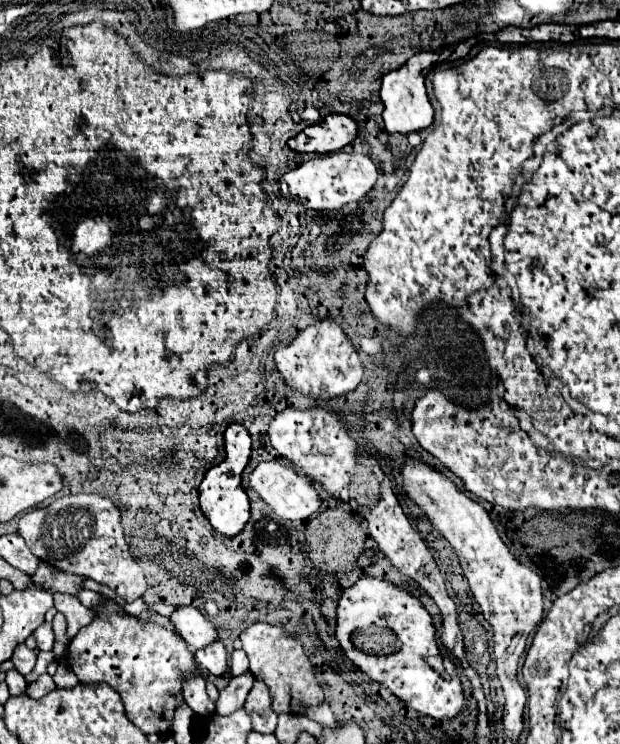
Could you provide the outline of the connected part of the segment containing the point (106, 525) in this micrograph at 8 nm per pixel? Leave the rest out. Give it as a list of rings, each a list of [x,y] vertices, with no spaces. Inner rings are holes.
[[[100,494],[66,496],[54,500],[46,508],[36,508],[20,518],[18,532],[24,536],[30,552],[40,560],[52,562],[52,566],[60,570],[92,578],[112,588],[126,602],[134,602],[148,588],[142,568],[126,546],[118,506]]]

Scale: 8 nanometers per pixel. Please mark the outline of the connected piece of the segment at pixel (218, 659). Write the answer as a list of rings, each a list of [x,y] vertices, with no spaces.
[[[214,642],[196,652],[196,664],[204,666],[214,676],[224,676],[228,672],[228,654],[222,642]]]

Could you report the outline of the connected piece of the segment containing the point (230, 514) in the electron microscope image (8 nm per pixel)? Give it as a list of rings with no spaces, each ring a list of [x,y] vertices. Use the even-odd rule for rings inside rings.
[[[232,424],[226,430],[226,460],[214,468],[208,470],[200,484],[200,508],[204,516],[210,520],[214,530],[218,530],[224,536],[236,536],[250,518],[250,498],[246,490],[242,488],[242,472],[248,466],[250,460],[250,448],[252,442],[232,442]]]

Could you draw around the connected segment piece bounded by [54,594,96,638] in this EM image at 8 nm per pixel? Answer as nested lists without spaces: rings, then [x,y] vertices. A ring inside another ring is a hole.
[[[54,594],[54,606],[58,612],[62,612],[68,620],[68,636],[72,638],[82,626],[90,624],[96,616],[94,608],[86,608],[78,602],[78,598],[70,594]]]

